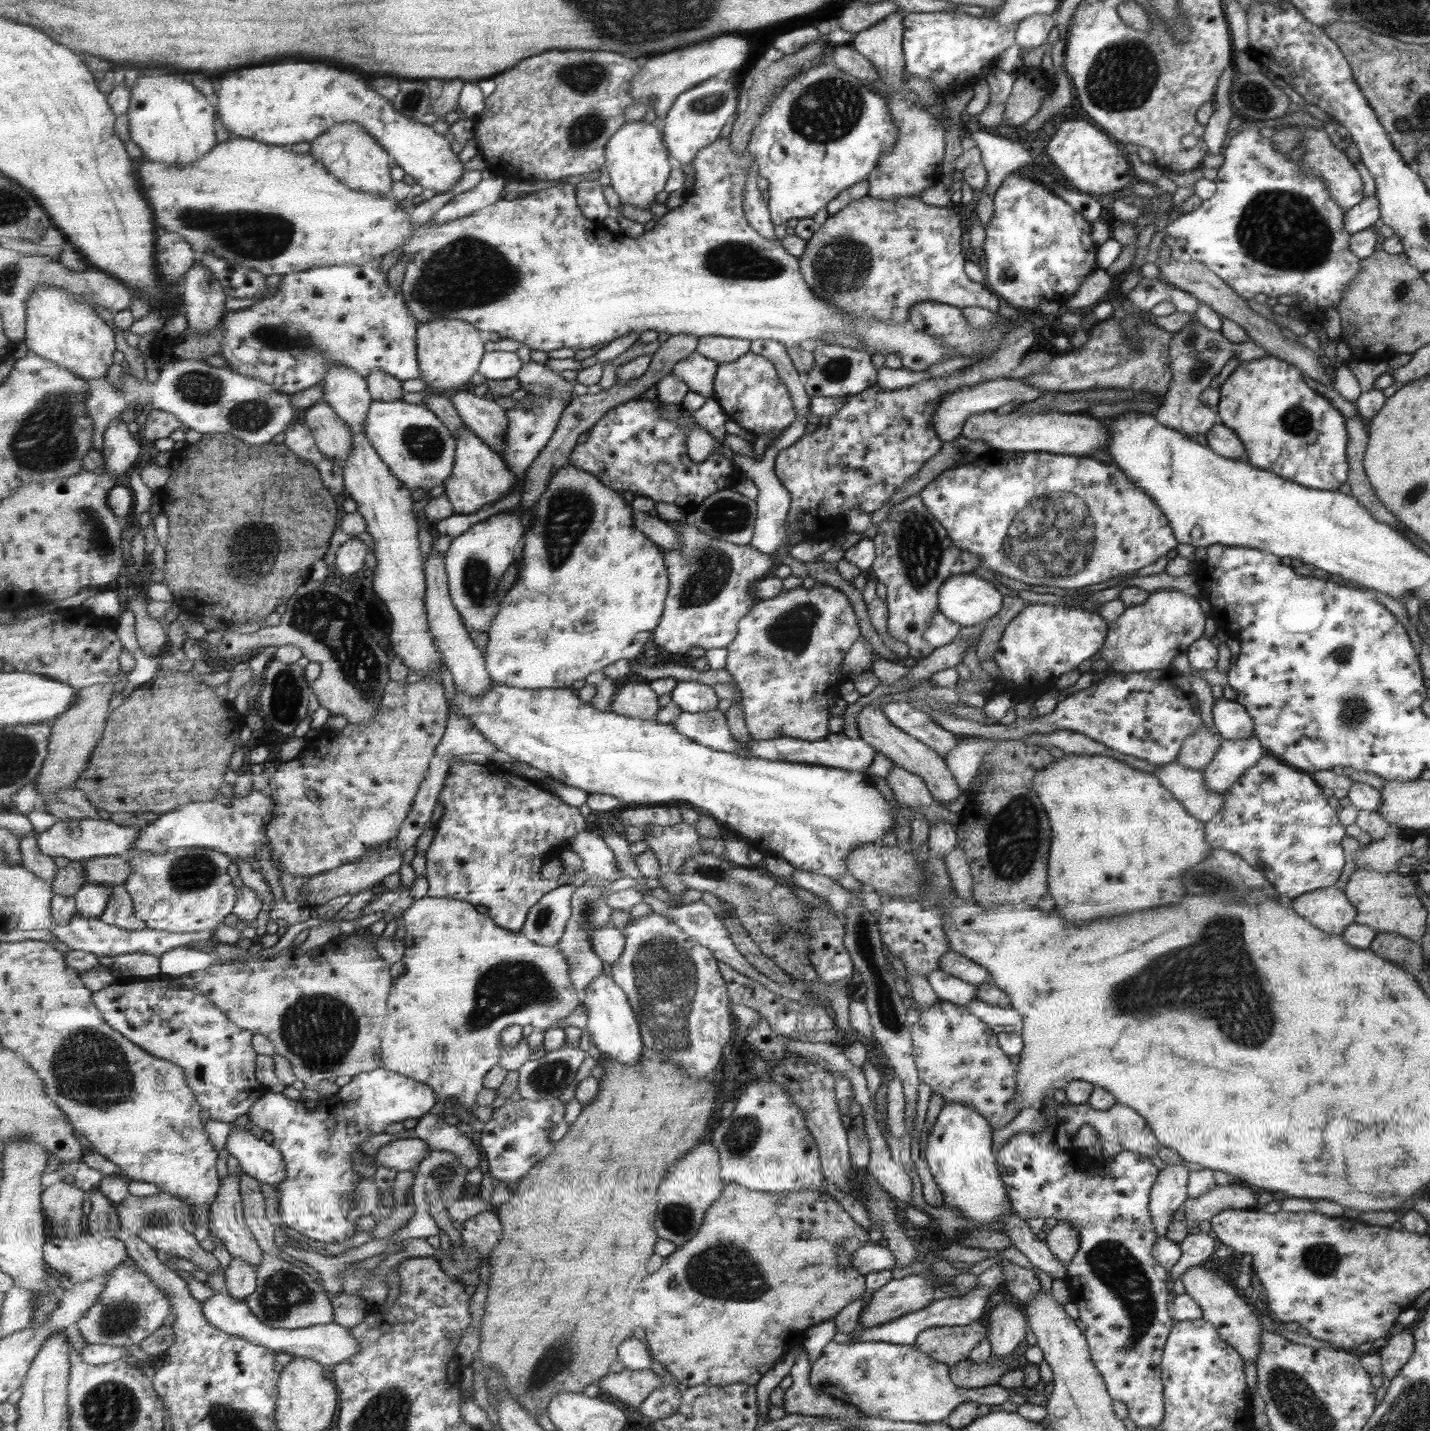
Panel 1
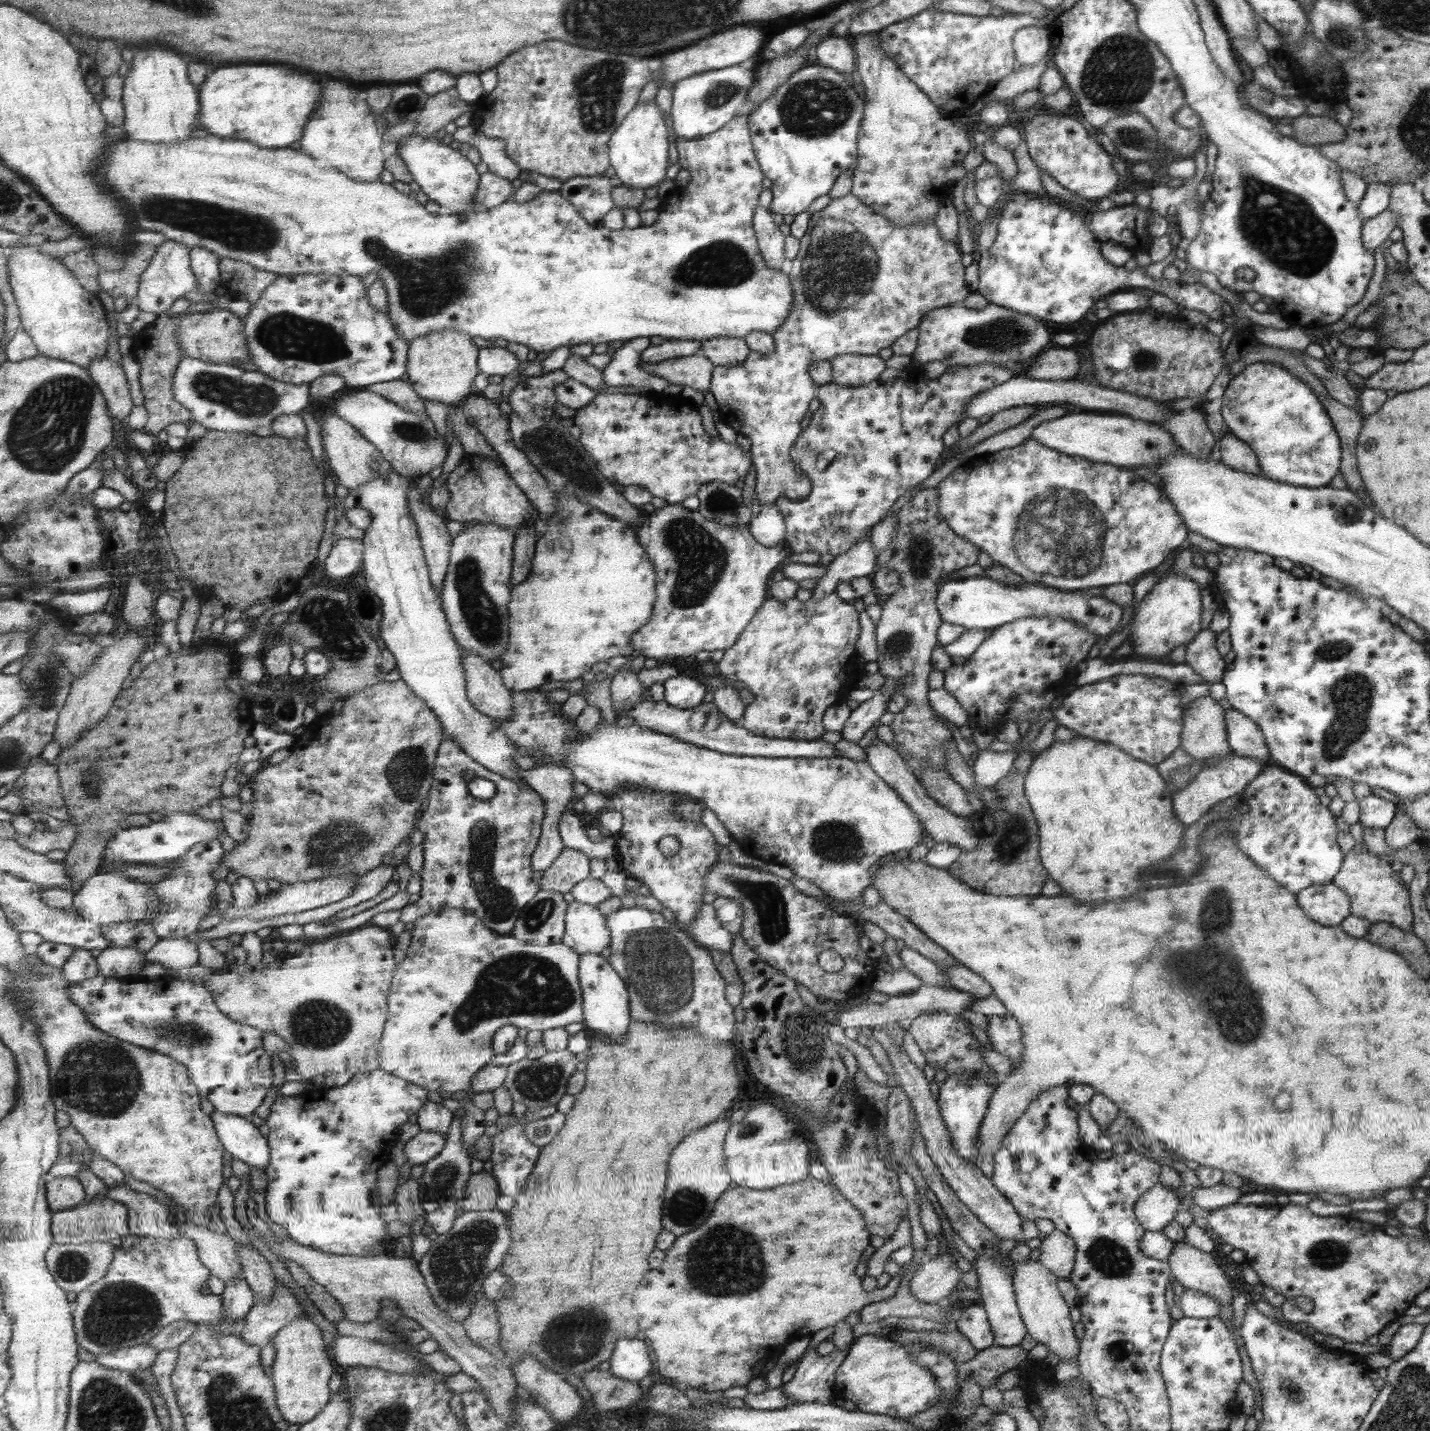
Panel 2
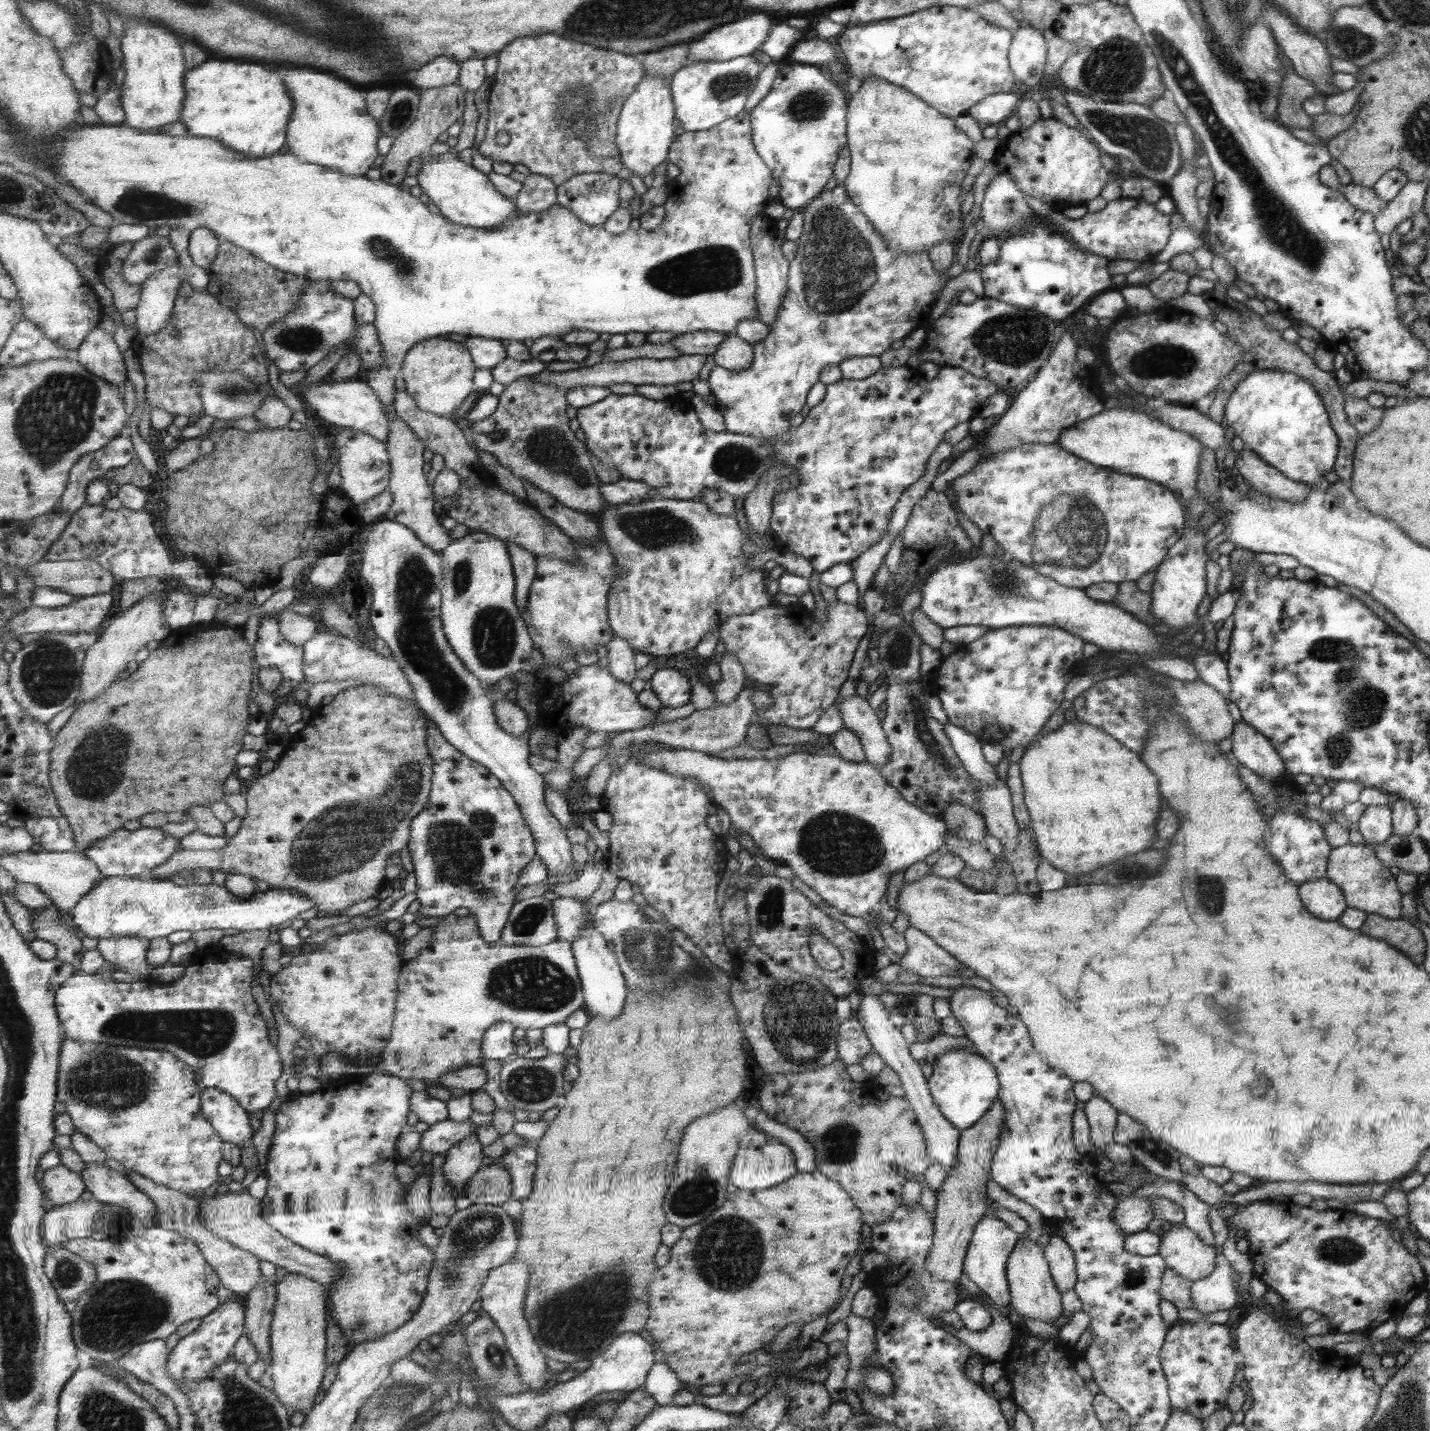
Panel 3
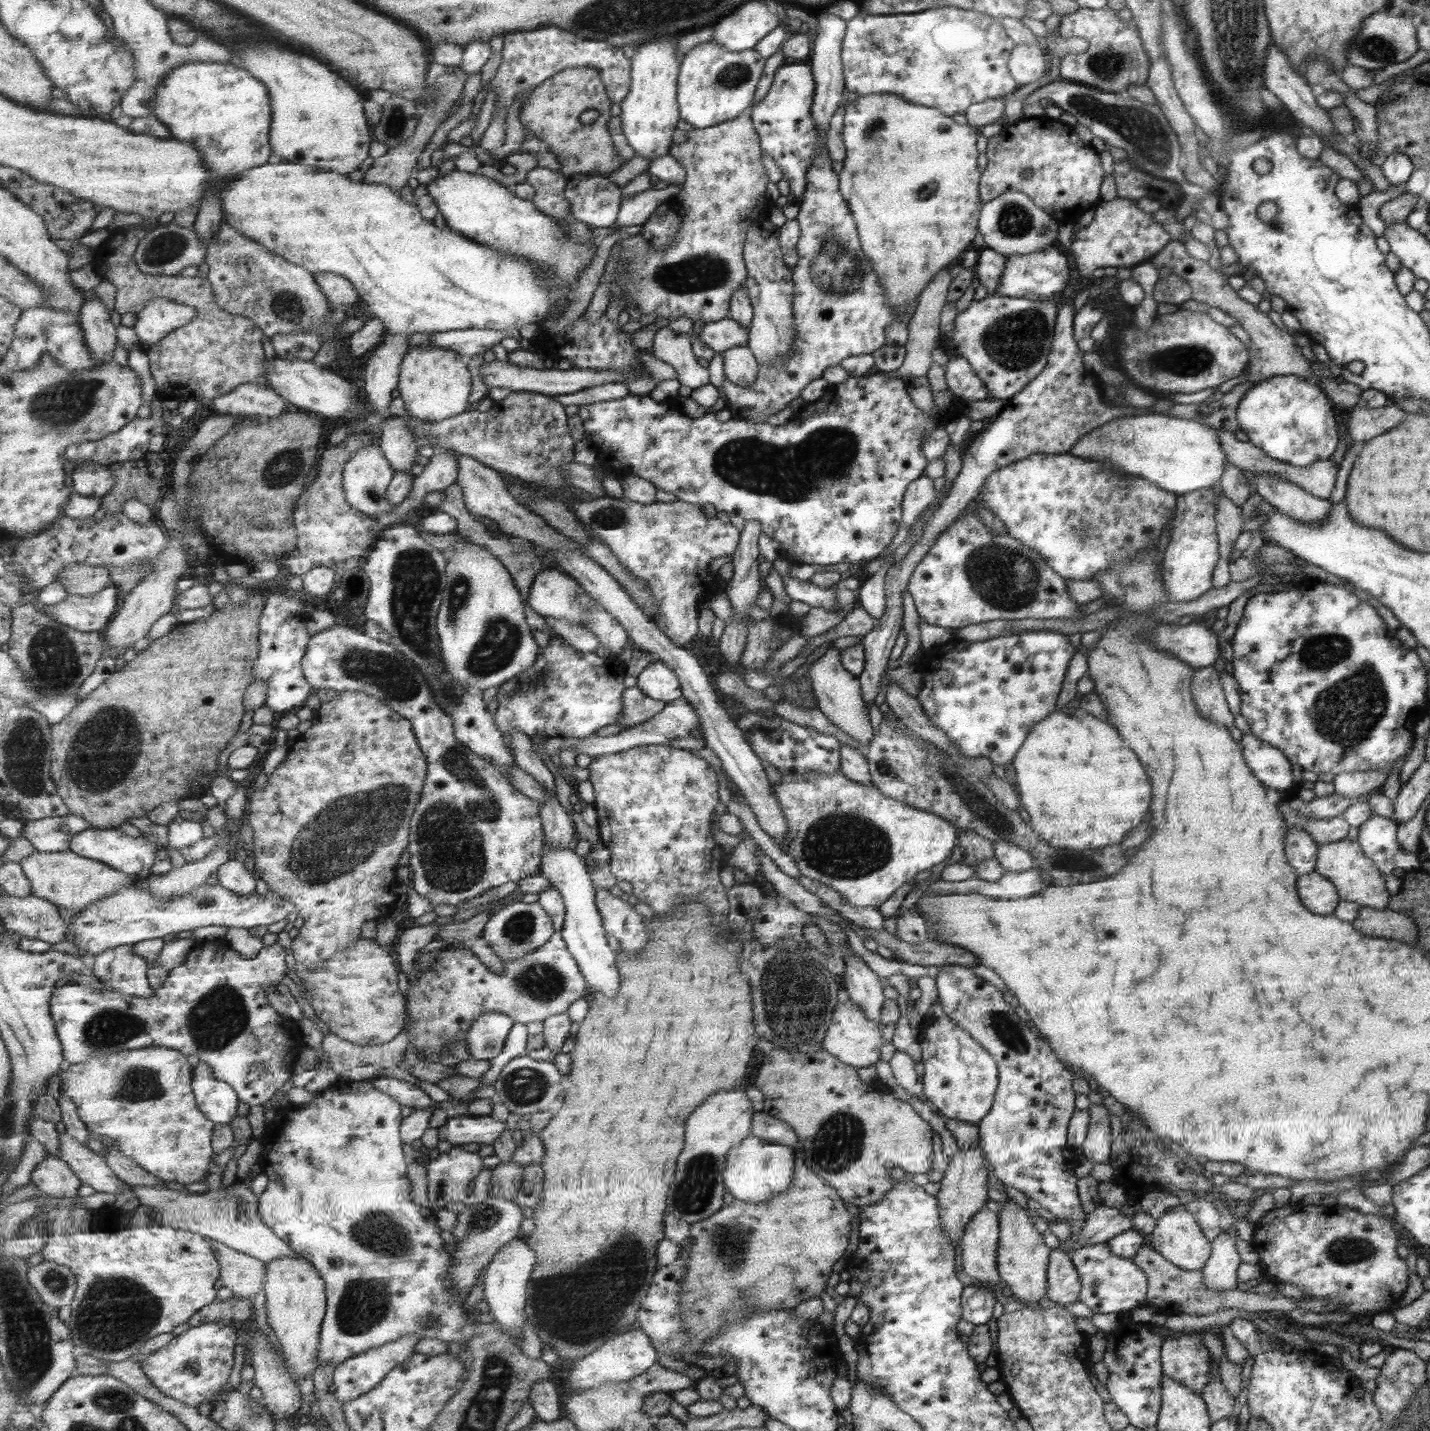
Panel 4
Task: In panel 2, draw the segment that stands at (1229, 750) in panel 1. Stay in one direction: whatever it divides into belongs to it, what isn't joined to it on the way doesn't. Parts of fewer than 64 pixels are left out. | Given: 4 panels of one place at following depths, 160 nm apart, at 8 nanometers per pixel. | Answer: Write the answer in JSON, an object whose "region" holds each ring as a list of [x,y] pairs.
{"region":[[[1228,753],[1225,760],[1213,767],[1202,766],[1202,769],[1182,788],[1173,793],[1172,803],[1175,817],[1181,822],[1182,828],[1191,826],[1201,818],[1216,802],[1241,793],[1246,784],[1251,782],[1260,771],[1260,763],[1247,758]]]}

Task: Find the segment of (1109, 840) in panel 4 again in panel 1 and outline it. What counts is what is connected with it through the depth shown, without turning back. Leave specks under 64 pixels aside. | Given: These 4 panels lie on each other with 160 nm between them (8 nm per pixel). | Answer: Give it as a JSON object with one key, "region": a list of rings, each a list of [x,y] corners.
{"region":[[[1063,755],[1055,759],[1049,765],[1034,774],[1033,789],[1037,791],[1038,798],[1049,817],[1050,830],[1053,840],[1051,841],[1049,852],[1049,865],[1046,867],[1048,893],[1054,902],[1054,909],[1059,910],[1057,914],[1063,916],[1069,924],[1085,924],[1093,918],[1111,918],[1119,914],[1127,914],[1133,910],[1145,910],[1151,906],[1163,906],[1163,904],[1177,904],[1179,896],[1183,894],[1179,886],[1179,876],[1185,868],[1195,866],[1199,862],[1206,860],[1208,852],[1211,851],[1211,844],[1207,843],[1205,836],[1205,826],[1191,815],[1182,803],[1178,801],[1168,791],[1166,787],[1159,782],[1154,775],[1129,767],[1117,759],[1103,755]]]}

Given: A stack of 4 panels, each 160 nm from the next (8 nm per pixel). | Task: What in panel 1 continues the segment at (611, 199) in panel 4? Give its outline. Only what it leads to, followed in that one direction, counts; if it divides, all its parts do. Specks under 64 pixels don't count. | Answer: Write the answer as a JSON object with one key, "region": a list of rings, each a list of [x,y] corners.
{"region":[[[598,179],[581,181],[578,189],[578,206],[592,221],[602,222],[613,215],[609,201],[605,199],[605,187]]]}

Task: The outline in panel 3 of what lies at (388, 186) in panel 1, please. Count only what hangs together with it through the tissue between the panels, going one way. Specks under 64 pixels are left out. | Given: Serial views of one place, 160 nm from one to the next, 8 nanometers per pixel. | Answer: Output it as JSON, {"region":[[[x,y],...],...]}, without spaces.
{"region":[[[281,64],[279,70],[283,70],[283,76],[287,78],[287,90],[291,90],[291,98],[295,98],[295,114],[291,115],[291,130],[287,130],[288,152],[331,172],[351,176],[367,174],[379,156],[377,142],[382,129],[379,120],[368,109],[366,94],[343,82],[343,78],[339,80],[315,68]]]}

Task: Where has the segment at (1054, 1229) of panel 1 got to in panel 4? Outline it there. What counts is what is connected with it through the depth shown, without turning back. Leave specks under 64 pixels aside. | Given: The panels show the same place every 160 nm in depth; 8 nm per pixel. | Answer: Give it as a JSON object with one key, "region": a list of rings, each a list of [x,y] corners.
{"region":[[[1062,1247],[1053,1248],[1046,1268],[1046,1297],[1062,1307],[1078,1301],[1082,1283],[1070,1255]]]}

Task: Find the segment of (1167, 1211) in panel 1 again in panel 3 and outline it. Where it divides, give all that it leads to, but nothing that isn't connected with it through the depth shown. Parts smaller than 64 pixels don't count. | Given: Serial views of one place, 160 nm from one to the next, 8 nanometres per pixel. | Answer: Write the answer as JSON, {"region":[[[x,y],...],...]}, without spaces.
{"region":[[[1125,1197],[1120,1200],[1113,1212],[1114,1222],[1125,1235],[1146,1230],[1147,1222],[1153,1219],[1152,1216],[1150,1202],[1143,1197]]]}

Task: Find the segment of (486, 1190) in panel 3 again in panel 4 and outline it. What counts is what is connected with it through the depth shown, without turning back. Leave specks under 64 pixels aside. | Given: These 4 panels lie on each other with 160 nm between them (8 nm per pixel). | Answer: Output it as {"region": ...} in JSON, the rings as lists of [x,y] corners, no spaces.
{"region":[[[515,1161],[500,1162],[492,1169],[491,1196],[515,1198],[522,1191],[525,1167]]]}

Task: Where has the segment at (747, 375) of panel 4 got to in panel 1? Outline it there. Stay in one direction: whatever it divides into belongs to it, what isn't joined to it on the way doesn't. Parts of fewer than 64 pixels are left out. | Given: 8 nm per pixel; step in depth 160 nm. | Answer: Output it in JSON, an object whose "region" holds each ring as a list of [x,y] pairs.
{"region":[[[723,336],[701,337],[694,351],[717,364],[731,363],[750,352],[750,341]]]}

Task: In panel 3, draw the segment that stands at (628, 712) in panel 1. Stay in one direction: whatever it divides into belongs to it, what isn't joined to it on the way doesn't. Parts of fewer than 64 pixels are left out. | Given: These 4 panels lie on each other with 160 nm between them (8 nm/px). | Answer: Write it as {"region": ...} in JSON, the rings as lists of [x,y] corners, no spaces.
{"region":[[[617,636],[609,642],[608,669],[615,678],[625,682],[633,682],[637,676],[637,664],[635,664],[636,650],[629,646],[629,642],[621,636]]]}

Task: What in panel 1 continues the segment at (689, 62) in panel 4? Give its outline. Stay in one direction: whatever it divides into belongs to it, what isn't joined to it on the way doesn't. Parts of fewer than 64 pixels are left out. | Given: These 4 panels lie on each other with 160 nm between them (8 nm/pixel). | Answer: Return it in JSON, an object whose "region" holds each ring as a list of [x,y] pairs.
{"region":[[[710,78],[687,89],[674,100],[664,121],[661,122],[663,126],[661,129],[663,129],[663,142],[666,142],[667,150],[670,150],[671,156],[679,164],[691,164],[697,156],[698,150],[717,140],[721,126],[725,126],[729,116],[735,114],[735,106],[737,106],[735,81],[736,79]]]}

